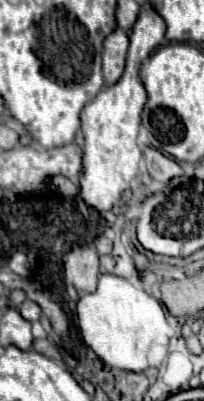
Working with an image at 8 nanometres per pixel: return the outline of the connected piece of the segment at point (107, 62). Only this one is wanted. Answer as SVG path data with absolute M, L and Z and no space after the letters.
M116 29L112 31L106 39L104 39L104 53L102 53L102 69L104 69L104 79L108 85L116 83L122 73L124 73L124 65L126 65L126 53L128 53L128 45L130 39L126 35L124 29Z

